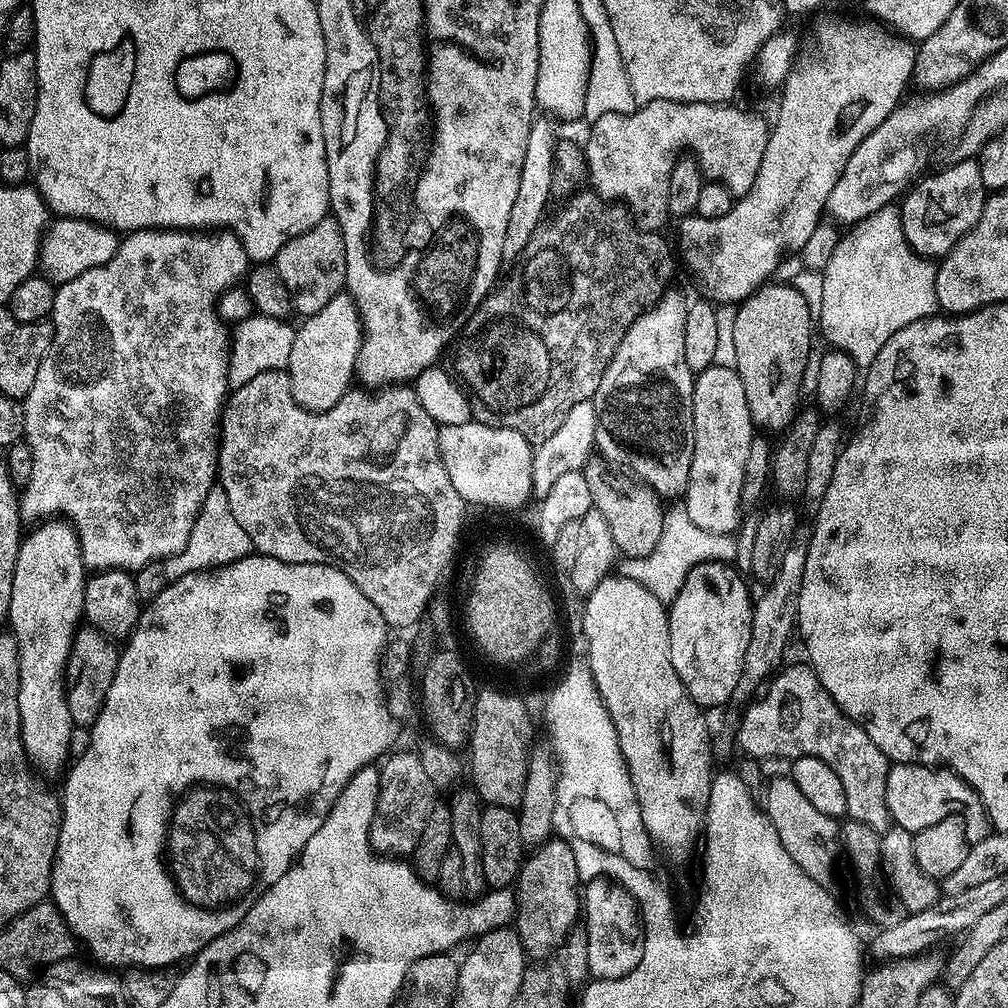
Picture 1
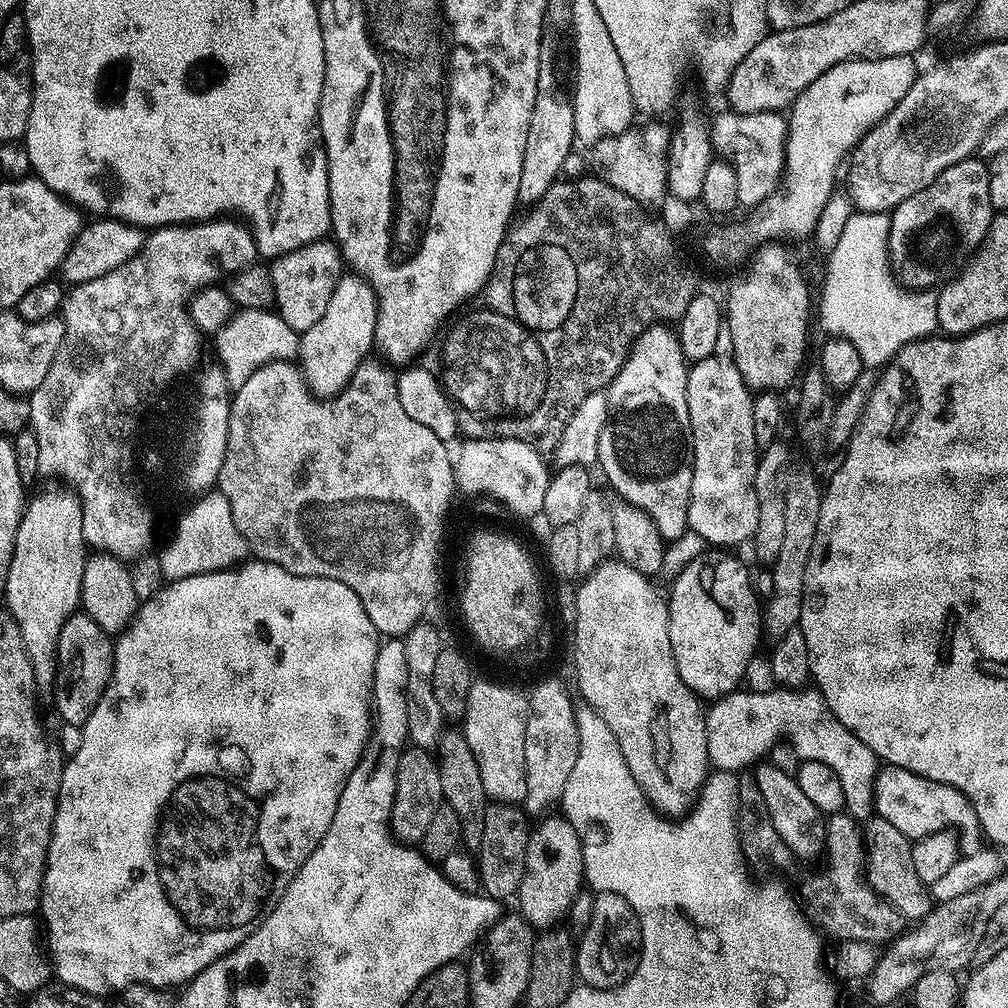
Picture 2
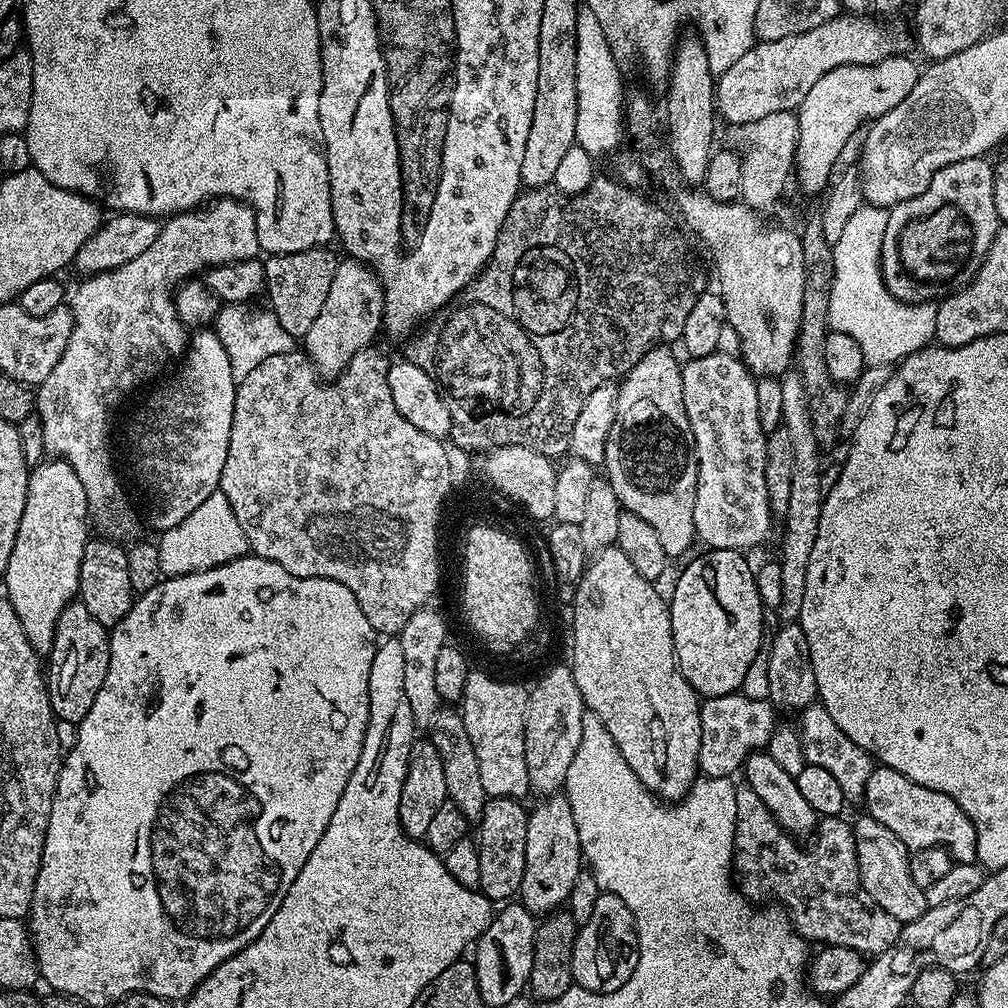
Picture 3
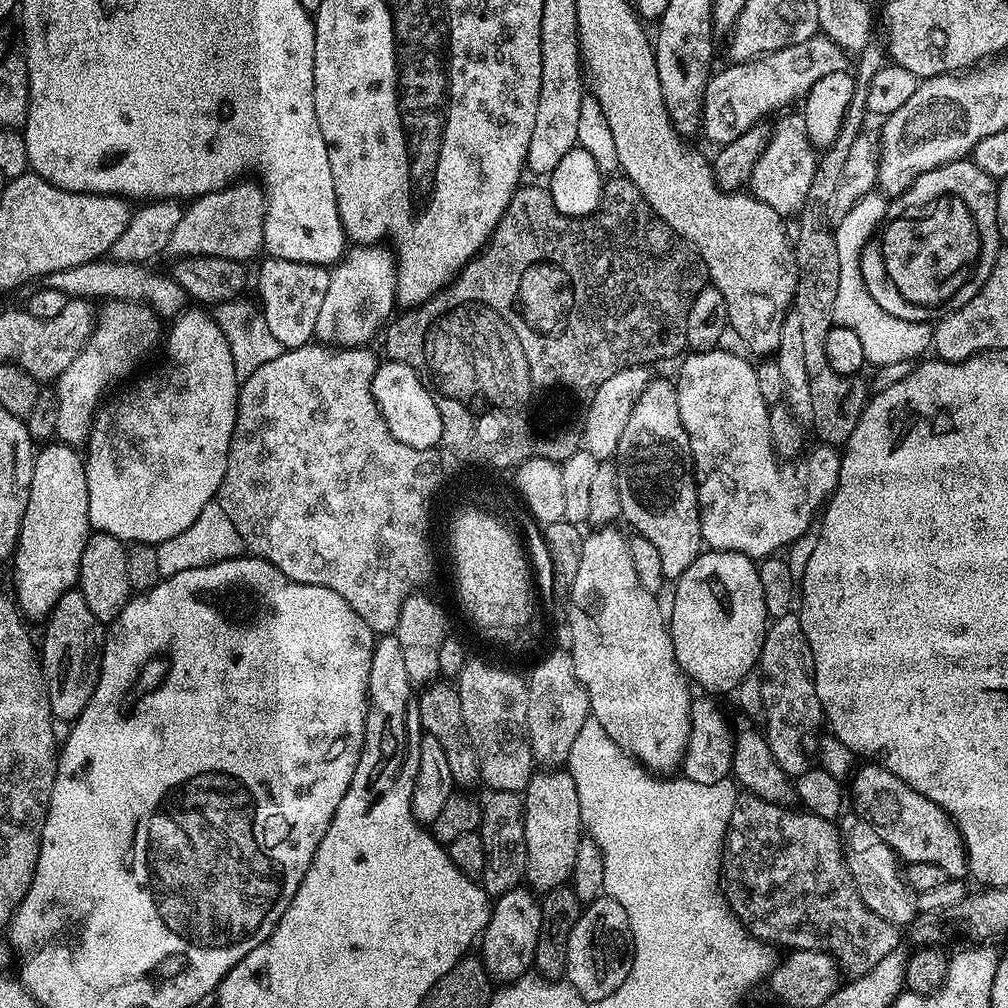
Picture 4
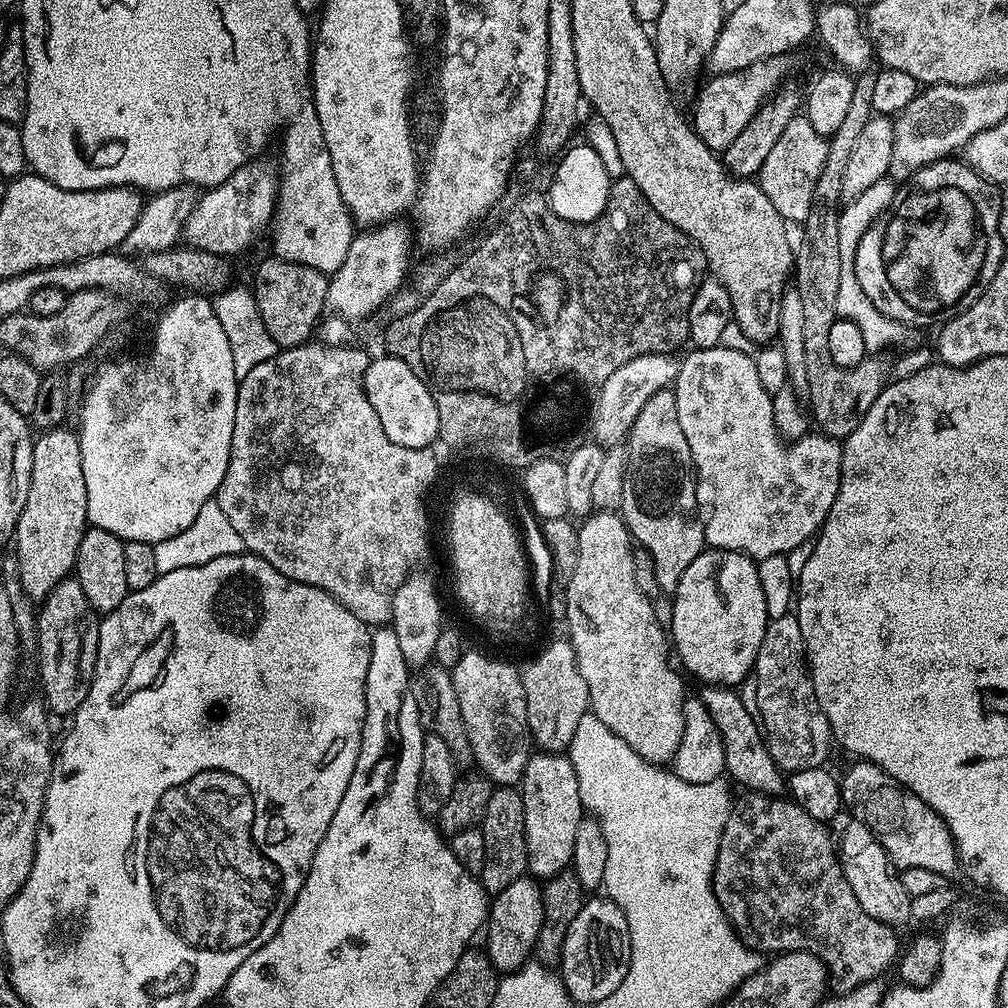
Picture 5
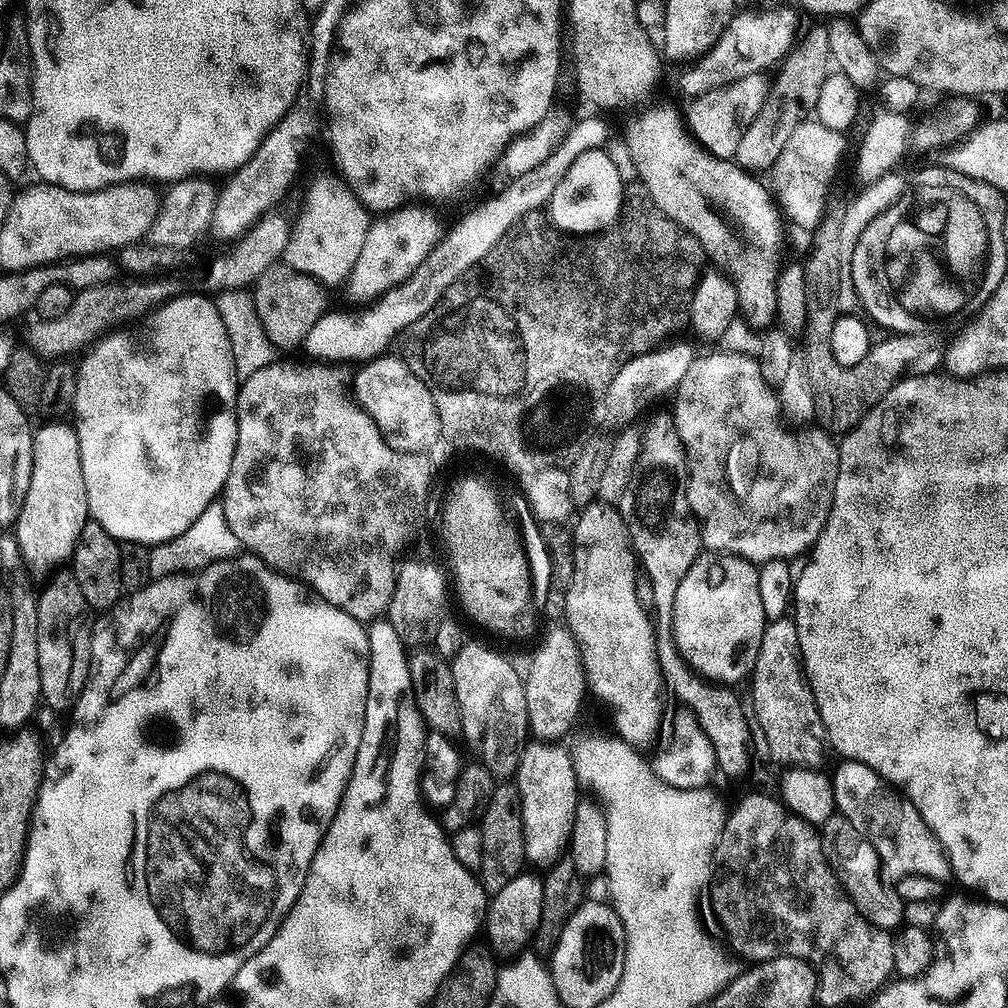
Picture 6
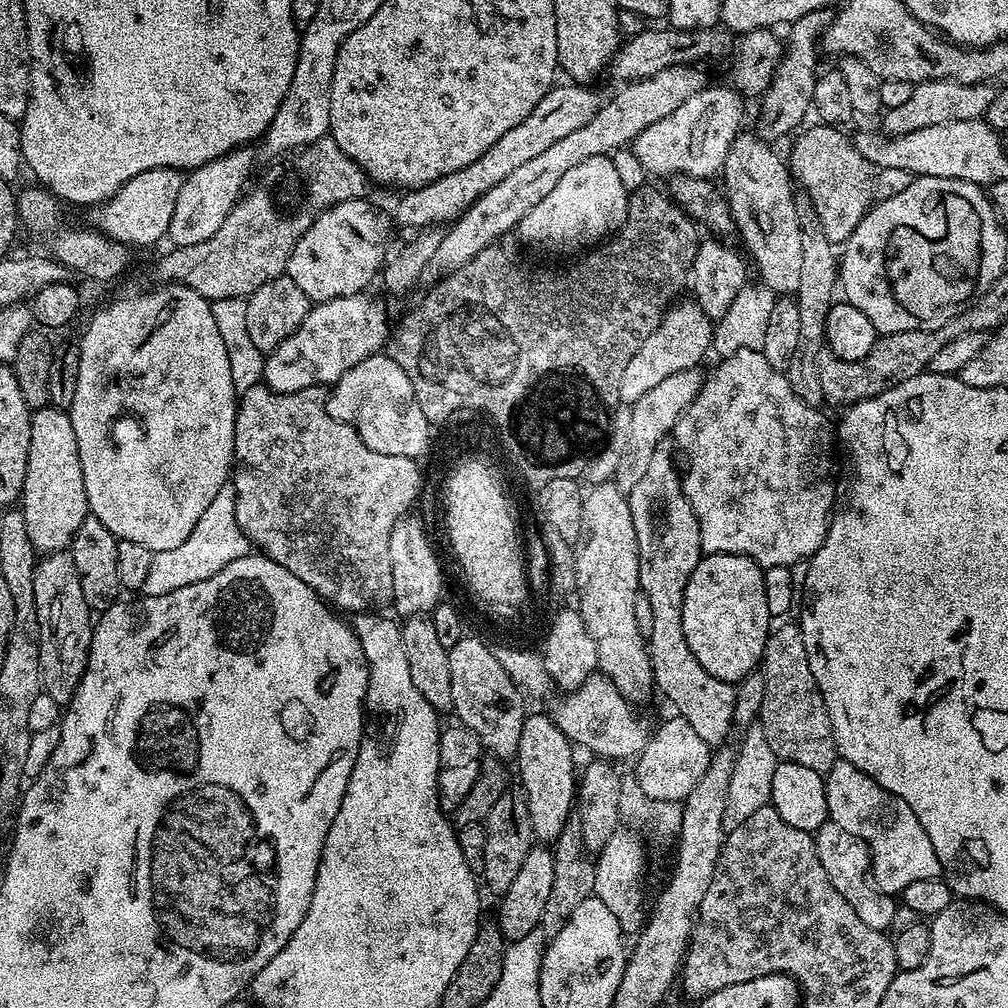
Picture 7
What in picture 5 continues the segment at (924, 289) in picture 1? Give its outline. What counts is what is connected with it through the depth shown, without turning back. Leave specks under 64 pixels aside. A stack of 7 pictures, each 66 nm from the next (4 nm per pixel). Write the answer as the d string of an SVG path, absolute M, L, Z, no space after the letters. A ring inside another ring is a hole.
M888 178L874 182L874 186L870 186L870 190L866 190L863 194L858 194L858 198L847 201L843 205L844 209L839 209L836 217L838 222L838 254L842 258L842 278L838 282L836 314L839 319L854 322L854 326L858 326L858 330L862 330L862 338L866 342L866 350L869 354L884 354L887 348L896 348L899 344L906 343L908 332L910 332L909 325L900 324L897 320L886 318L866 298L866 294L856 277L856 261L858 259L856 251L859 250L860 243L864 240L864 235L871 230L872 223L880 215L883 217L893 207L894 201L897 199L895 187L897 188L897 185Z

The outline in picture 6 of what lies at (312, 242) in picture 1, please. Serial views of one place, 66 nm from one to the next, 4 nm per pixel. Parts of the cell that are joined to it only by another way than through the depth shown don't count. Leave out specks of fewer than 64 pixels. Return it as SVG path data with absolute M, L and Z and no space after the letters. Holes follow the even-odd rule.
M283 262L273 264L256 279L252 297L256 303L258 322L261 323L266 338L277 350L299 349L303 345L306 334L310 334L314 322L318 322L318 318L326 311L324 292L325 289L312 277L289 268Z

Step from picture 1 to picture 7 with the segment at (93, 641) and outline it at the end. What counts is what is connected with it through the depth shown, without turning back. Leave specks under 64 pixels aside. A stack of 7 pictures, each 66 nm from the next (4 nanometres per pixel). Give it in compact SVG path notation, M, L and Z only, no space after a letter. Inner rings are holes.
M71 551L49 552L41 555L34 570L34 602L38 610L38 626L40 627L40 683L42 691L50 694L54 702L61 706L72 703L78 690L78 682L88 665L88 647L92 641L94 613L82 594L82 582L78 582L78 566L74 566Z

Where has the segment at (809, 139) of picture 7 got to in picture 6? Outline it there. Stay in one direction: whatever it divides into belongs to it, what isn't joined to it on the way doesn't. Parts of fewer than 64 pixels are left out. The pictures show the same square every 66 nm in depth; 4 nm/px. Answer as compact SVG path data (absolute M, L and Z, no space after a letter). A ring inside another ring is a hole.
M805 118L799 126L794 129L794 134L790 134L790 142L782 146L782 154L778 154L776 163L772 166L771 175L776 175L776 192L780 195L780 204L784 207L784 212L800 228L814 230L821 225L825 219L824 211L828 208L828 191L832 188L832 183L836 180L836 175L840 172L840 163L844 160L844 151L848 144L845 133L838 130L830 130L830 126L823 124L821 120L815 118Z

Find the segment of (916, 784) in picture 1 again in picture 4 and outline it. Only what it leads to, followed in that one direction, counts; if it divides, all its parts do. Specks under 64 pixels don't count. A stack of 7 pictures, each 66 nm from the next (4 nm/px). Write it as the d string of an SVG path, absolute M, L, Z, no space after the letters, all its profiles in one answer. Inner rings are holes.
M875 762L865 763L865 768L857 767L851 777L852 792L850 788L850 804L854 807L855 815L862 817L870 826L878 830L878 834L892 847L892 851L905 865L914 862L934 862L936 866L942 866L950 878L964 878L969 875L968 851L964 849L964 837L956 828L956 821L948 813L943 812L938 805L930 802L918 790L914 790L902 778L898 778L890 770Z

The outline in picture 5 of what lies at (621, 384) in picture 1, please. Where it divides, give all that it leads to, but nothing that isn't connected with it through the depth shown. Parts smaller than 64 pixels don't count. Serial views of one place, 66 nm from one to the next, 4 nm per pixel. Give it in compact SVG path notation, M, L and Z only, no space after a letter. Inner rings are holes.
M671 387L658 390L642 406L636 421L628 432L626 455L628 469L624 475L619 515L622 517L624 525L627 526L633 541L652 559L654 574L658 578L661 593L675 593L686 566L690 566L690 562L694 562L694 558L698 558L698 554L705 551L706 545L704 525L696 506L696 481L692 455L690 446L686 446L686 434L682 434L682 426L678 426L676 393Z

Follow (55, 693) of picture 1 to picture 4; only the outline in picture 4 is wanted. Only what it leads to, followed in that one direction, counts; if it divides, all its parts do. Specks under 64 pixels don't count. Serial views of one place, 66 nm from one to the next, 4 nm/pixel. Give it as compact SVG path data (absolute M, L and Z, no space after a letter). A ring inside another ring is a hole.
M48 442L35 453L32 461L30 498L26 502L26 514L22 514L22 530L18 534L16 555L10 560L12 580L16 583L14 599L21 613L29 621L43 621L54 610L58 598L62 598L62 594L73 591L80 578L82 550L90 535L90 525L88 523L88 483L84 469L86 460L81 453L79 456L76 452L79 451L73 445Z

